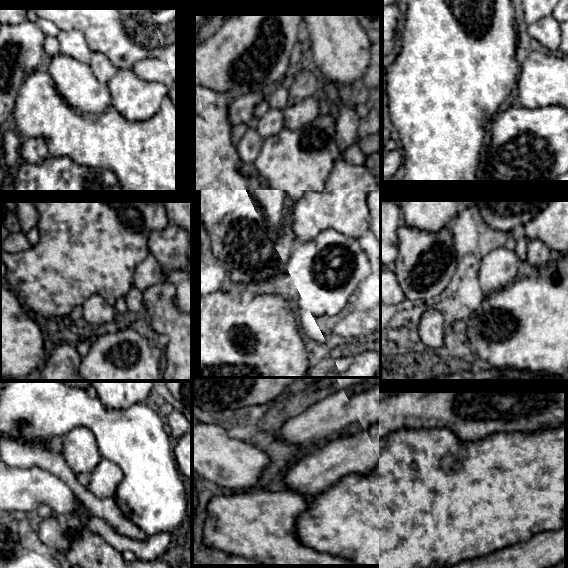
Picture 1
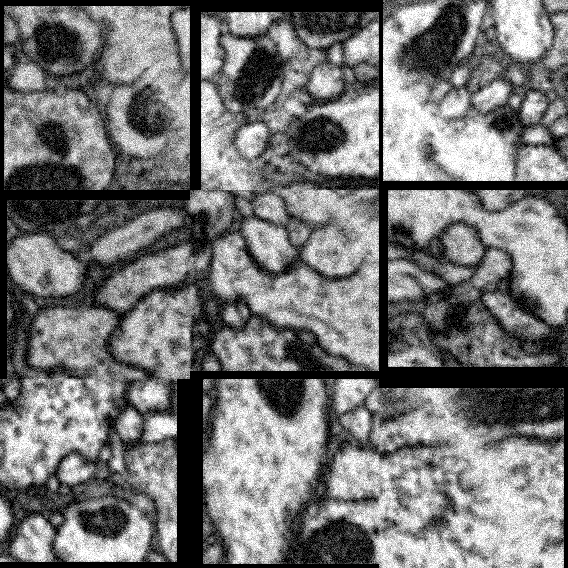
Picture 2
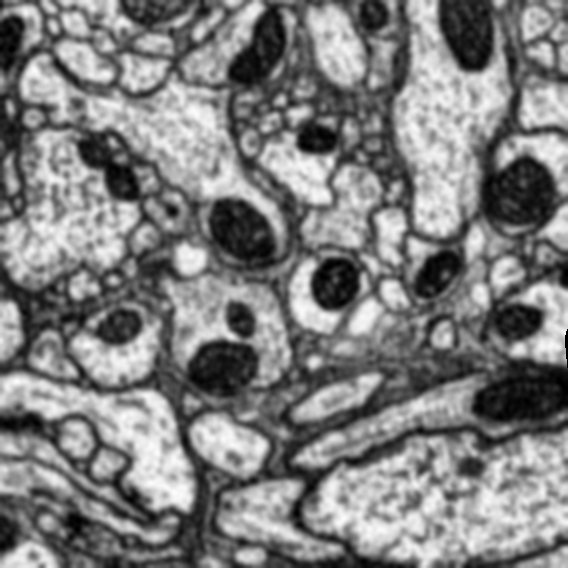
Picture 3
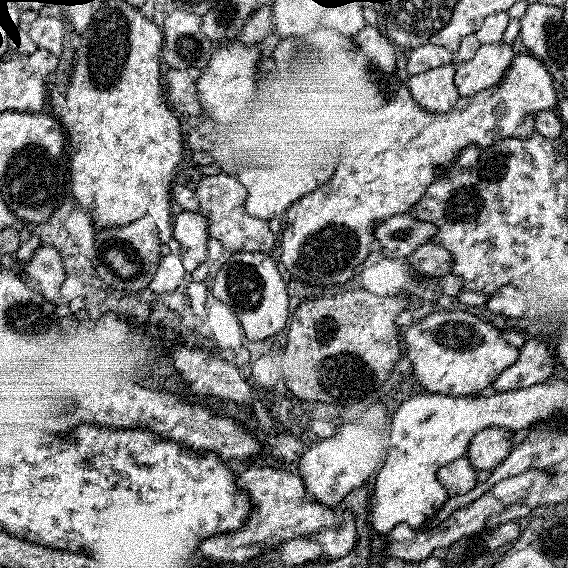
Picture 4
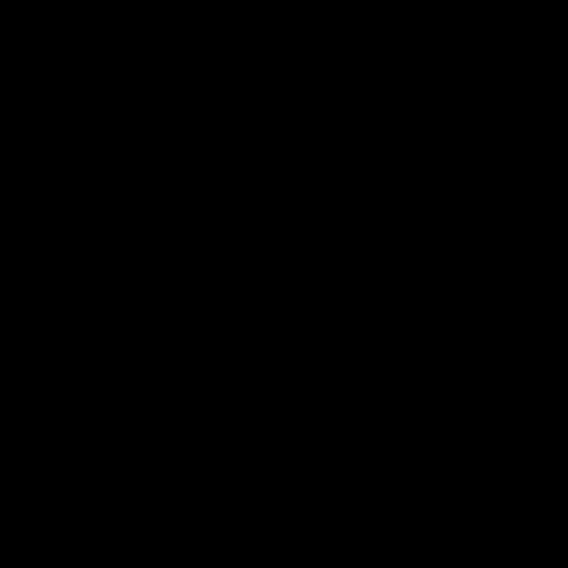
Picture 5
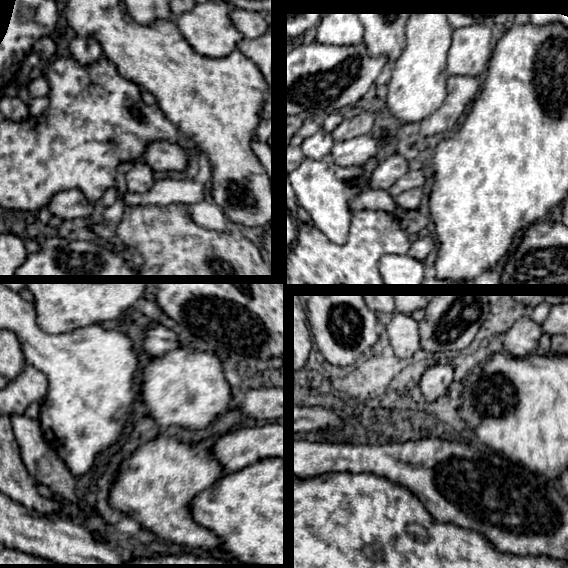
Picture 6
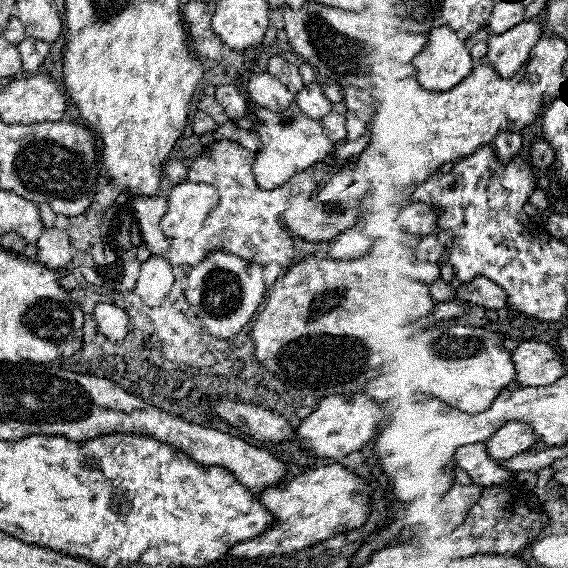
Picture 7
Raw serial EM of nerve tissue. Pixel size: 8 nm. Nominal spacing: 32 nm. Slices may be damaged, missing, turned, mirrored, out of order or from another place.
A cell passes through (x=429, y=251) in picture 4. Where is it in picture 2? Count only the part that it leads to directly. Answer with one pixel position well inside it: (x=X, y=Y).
(x=130, y=423)

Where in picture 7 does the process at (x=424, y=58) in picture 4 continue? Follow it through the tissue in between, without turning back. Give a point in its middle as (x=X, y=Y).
(x=404, y=47)

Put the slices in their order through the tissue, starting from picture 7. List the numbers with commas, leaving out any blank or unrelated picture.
7, 6, 2, 1, 3, 4

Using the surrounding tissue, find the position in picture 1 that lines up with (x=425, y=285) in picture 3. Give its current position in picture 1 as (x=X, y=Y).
(x=417, y=282)

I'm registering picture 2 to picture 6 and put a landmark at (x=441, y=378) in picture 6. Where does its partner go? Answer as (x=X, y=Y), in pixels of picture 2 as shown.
(x=255, y=132)

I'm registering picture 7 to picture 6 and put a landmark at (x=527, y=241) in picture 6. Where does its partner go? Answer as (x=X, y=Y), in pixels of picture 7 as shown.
(x=84, y=147)

